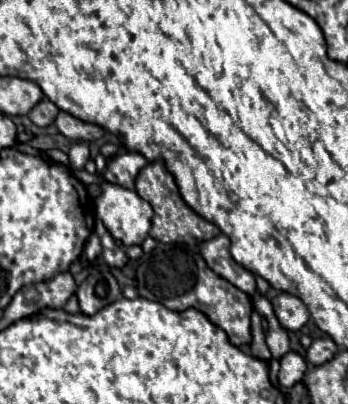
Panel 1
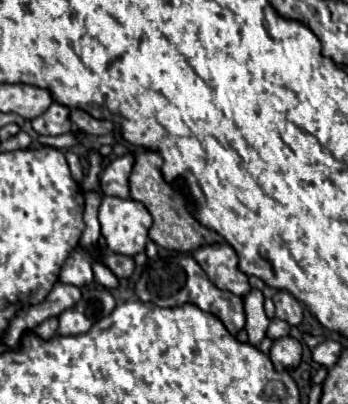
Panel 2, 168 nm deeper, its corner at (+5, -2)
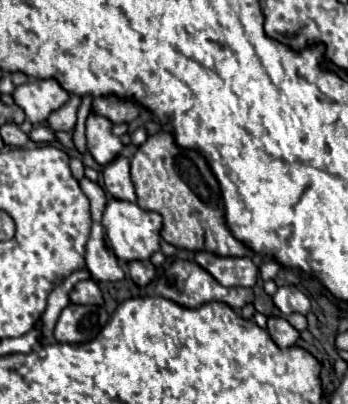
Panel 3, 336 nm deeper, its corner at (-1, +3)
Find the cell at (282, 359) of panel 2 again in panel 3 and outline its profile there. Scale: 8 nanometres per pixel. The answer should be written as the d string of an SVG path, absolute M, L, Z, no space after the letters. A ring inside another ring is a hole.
M268 316L268 332L280 348L290 348L300 338L300 332L282 316Z

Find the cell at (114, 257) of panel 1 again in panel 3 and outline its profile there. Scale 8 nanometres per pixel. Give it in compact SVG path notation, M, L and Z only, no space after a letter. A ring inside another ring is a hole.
M136 260L136 262L130 262L128 264L128 272L130 272L130 278L138 284L138 286L148 286L154 276L156 276L156 268L152 262L142 262L142 260Z

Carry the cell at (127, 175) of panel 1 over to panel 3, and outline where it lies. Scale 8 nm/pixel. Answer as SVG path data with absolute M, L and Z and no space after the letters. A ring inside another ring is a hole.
M118 156L104 168L104 188L106 192L118 200L136 200L134 184L130 180L130 160Z

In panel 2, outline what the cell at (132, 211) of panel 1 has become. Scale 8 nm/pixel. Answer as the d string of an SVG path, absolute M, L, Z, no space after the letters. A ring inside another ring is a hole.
M102 197L98 221L102 235L114 253L132 257L144 251L152 217L140 201Z

